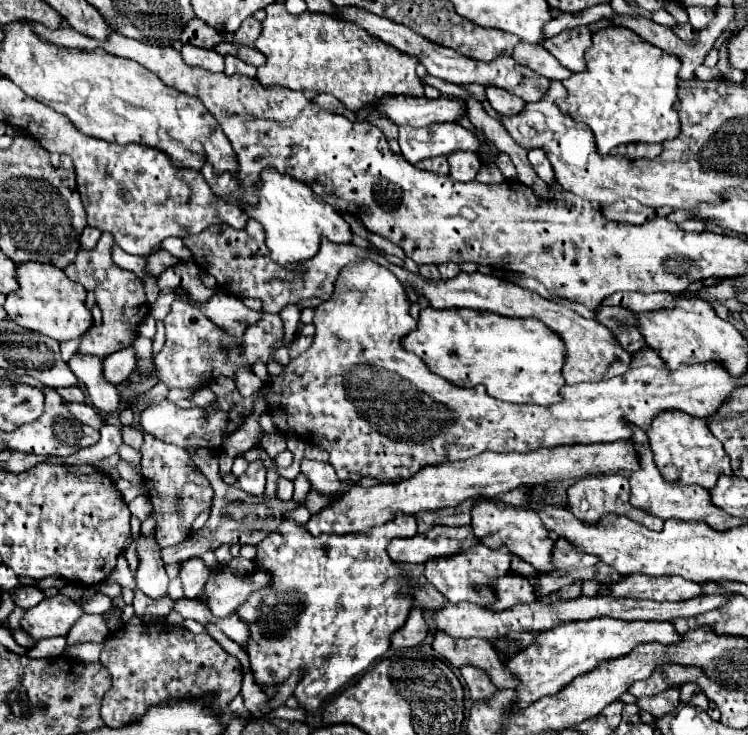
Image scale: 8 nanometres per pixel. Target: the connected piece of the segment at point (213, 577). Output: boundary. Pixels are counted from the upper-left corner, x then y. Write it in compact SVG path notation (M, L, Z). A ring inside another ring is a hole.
M216 567L210 571L210 579L204 585L204 599L212 615L228 617L234 613L250 595L250 591L262 589L270 577L256 571L246 577L236 577L228 567Z

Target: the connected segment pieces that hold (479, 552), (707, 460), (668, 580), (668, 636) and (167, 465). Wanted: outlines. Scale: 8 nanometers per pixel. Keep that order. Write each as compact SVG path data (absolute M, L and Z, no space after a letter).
M477 543L464 553L458 553L454 557L428 561L424 565L424 575L454 605L460 601L470 601L470 603L476 603L482 607L490 607L492 601L496 601L494 579L510 573L510 561L512 561L512 553L508 553L508 549L500 547L500 549L492 551L483 543Z
M666 411L652 421L648 439L654 451L654 461L668 483L700 485L704 489L712 489L720 475L732 475L730 459L722 443L710 433L706 421L688 417L680 411Z
M628 575L620 583L608 585L614 597L632 597L632 599L650 599L650 601L686 601L692 597L704 595L702 585L696 585L692 581L684 581L682 577L640 577L640 575Z
M596 617L592 621L572 621L568 625L556 625L556 629L548 629L538 635L540 641L528 645L514 657L508 657L508 669L520 677L520 689L516 689L516 703L510 713L518 713L520 709L532 705L544 695L558 693L564 685L568 685L574 677L592 671L600 661L618 659L624 653L632 651L642 643L662 643L672 645L682 637L674 631L672 623L658 621L620 621L608 617Z
M144 435L142 445L142 475L148 487L150 501L156 511L156 539L160 547L172 547L186 541L192 535L192 523L200 511L212 505L212 487L208 479L196 469L188 451L152 435Z

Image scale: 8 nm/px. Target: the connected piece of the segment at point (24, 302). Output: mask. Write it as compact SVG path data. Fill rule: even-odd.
M30 261L18 265L16 273L20 287L10 297L6 297L4 303L4 309L12 321L60 343L78 339L92 327L94 319L90 309L86 307L86 289L80 283L70 281L62 269L58 269L56 265L40 265Z

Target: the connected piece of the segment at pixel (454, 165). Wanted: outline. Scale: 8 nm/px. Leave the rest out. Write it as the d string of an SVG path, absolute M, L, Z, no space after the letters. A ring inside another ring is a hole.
M452 153L452 157L448 157L448 163L450 163L450 177L454 181L474 181L478 169L480 169L480 159L476 153Z

